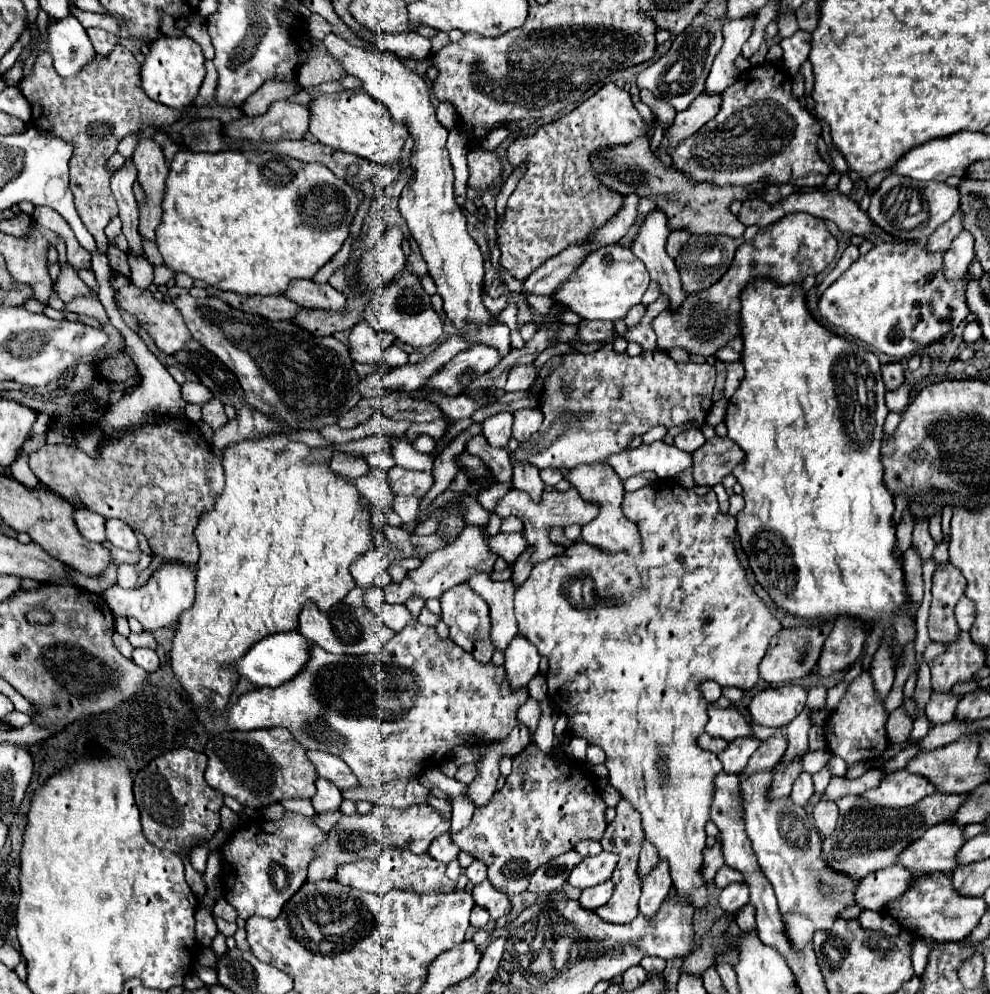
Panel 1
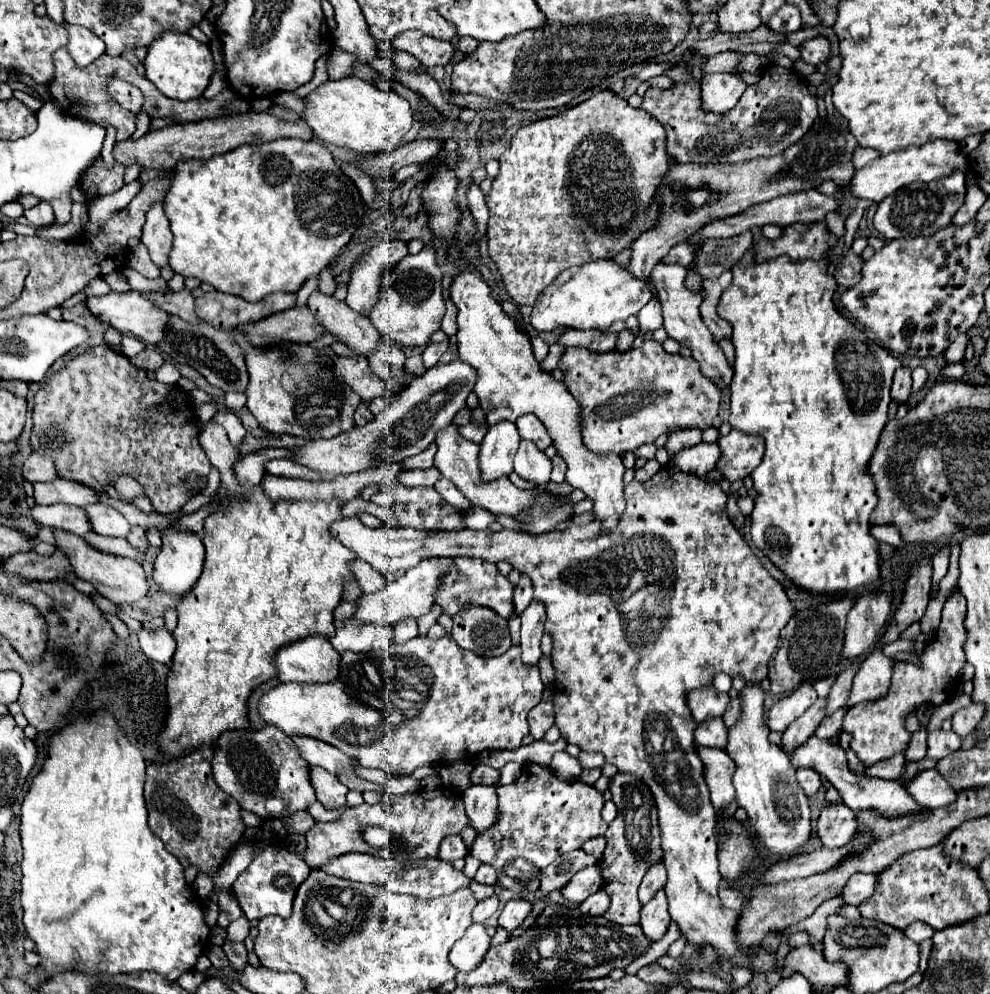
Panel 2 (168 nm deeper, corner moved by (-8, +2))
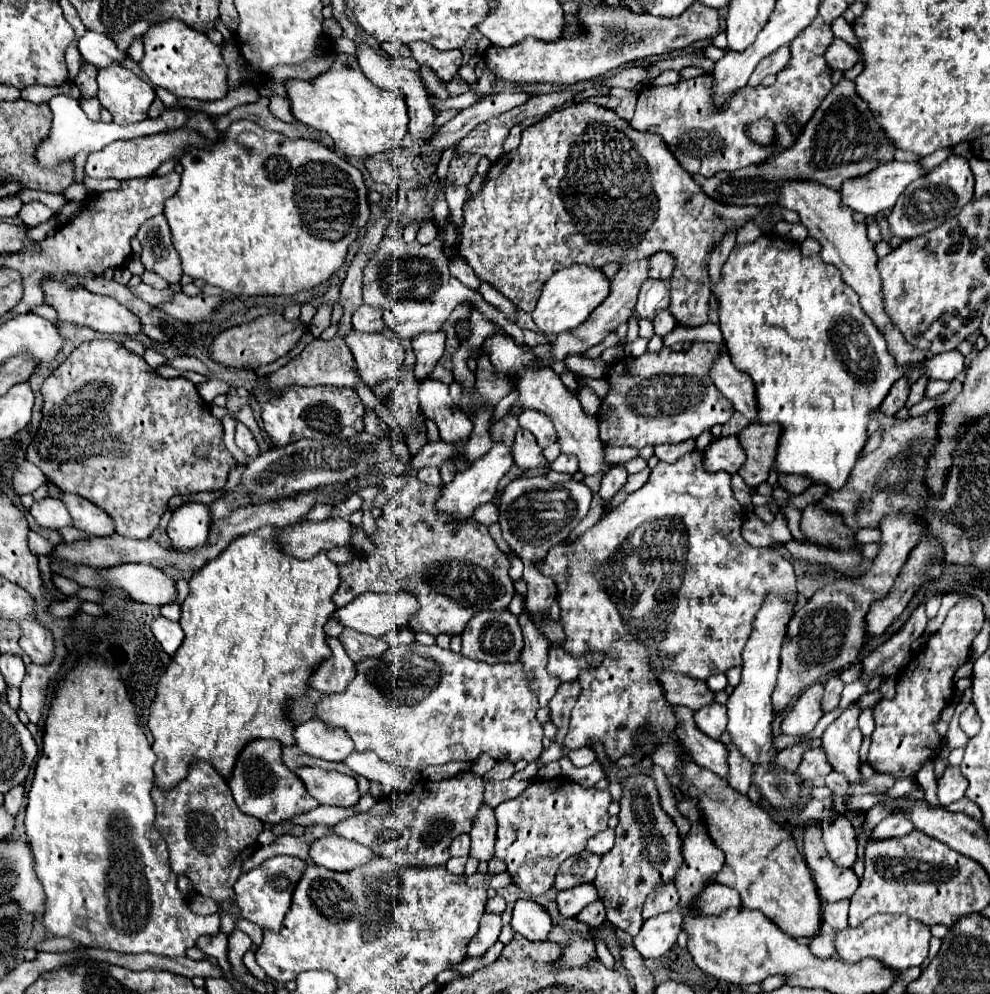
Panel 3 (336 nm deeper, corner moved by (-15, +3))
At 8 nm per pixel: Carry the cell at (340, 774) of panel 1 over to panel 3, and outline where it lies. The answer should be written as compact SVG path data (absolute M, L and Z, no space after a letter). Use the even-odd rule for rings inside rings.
M318 718L296 728L296 746L306 754L330 762L342 762L352 752L352 740L344 730L328 730Z

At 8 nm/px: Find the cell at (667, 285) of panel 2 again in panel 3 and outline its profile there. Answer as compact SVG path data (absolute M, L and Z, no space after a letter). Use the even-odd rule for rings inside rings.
M726 352L716 358L710 374L716 388L734 404L736 412L756 422L756 386L752 386L752 378L744 372L740 374Z

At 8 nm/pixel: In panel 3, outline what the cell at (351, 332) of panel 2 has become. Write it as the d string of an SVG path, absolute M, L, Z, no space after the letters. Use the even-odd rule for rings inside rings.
M348 332L346 344L358 364L358 374L366 386L390 380L402 368L404 346L398 340L388 340L382 334L358 334Z

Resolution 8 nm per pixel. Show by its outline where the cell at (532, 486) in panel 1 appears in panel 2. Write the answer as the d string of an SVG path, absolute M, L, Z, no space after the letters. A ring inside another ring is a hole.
M521 441L517 453L515 453L515 473L527 481L533 481L535 485L543 487L549 483L551 473L551 461L545 457L543 451L533 447L529 441Z

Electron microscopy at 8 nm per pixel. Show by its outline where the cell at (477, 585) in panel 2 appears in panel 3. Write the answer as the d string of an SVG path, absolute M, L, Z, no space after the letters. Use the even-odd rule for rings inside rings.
M404 474L396 478L388 478L384 482L384 488L388 492L388 502L382 508L382 516L376 520L378 530L372 538L374 550L370 554L360 554L348 564L340 564L340 586L334 594L334 604L340 608L348 602L352 602L356 596L364 592L378 592L378 594L396 594L400 590L408 594L416 594L420 602L420 610L408 620L408 626L414 632L428 632L432 636L438 634L462 634L466 622L480 610L506 610L512 596L514 596L514 582L508 576L510 558L502 554L488 534L488 526L476 522L474 518L468 518L458 524L450 524L448 518L438 514L434 510L434 502L440 496L438 486L422 484L414 474ZM478 570L486 574L484 582L478 578Z

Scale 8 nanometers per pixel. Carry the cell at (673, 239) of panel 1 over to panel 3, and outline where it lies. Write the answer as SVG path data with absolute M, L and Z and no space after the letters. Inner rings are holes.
M658 252L654 256L650 256L650 268L648 268L648 278L660 278L660 280L668 280L672 274L672 266L674 260L670 254Z

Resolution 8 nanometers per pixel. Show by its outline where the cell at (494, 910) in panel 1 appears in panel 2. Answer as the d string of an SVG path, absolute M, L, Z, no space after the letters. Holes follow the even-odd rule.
M512 899L505 903L501 917L499 917L499 925L503 925L505 929L515 929L523 923L523 919L529 915L531 911L531 903L525 899Z

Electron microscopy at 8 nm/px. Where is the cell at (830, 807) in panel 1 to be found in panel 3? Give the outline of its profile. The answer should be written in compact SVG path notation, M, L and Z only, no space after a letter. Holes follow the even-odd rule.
M836 816L824 820L822 826L824 844L832 858L832 862L840 868L852 868L858 860L856 850L856 836L852 834L854 828L846 816Z

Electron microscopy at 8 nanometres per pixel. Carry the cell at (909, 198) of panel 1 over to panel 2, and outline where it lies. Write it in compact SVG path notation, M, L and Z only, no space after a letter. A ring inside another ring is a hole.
M953 171L953 175L931 183L909 183L901 187L901 191L895 191L879 203L877 213L873 217L873 225L887 239L935 235L951 223L953 215L959 211L965 199L965 191L965 175L961 171Z

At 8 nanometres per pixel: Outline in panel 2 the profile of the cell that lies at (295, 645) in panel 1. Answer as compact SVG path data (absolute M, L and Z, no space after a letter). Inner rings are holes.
M321 635L305 637L277 649L273 665L279 681L329 683L337 677L341 655Z

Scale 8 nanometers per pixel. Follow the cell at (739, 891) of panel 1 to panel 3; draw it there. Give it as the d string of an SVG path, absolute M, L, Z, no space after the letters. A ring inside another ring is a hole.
M706 884L704 890L694 898L700 916L718 916L728 908L740 906L740 896L736 890L722 884Z

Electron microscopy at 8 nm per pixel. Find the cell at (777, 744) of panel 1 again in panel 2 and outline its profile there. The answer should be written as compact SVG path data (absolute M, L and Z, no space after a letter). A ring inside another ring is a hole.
M817 699L813 703L813 707L809 707L799 719L795 719L787 731L783 733L783 739L781 739L781 749L785 753L791 753L795 751L801 743L805 743L817 729L817 725L821 723L821 715L823 715L823 709L825 709L825 699Z

